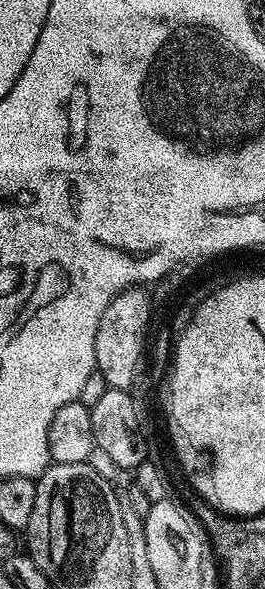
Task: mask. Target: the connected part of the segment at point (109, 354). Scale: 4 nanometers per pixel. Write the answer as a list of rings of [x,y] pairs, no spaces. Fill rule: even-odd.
[[[129,288],[114,296],[106,312],[102,312],[102,320],[98,320],[98,332],[94,340],[94,356],[96,372],[105,377],[108,388],[130,390],[131,381],[141,369],[140,357],[144,354],[144,337],[152,322],[152,309],[154,303],[147,289]]]

